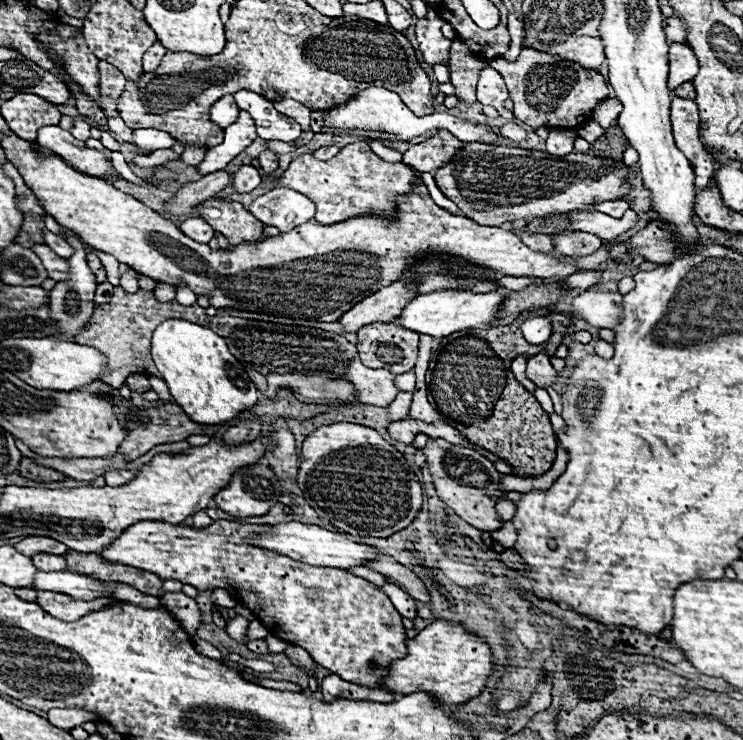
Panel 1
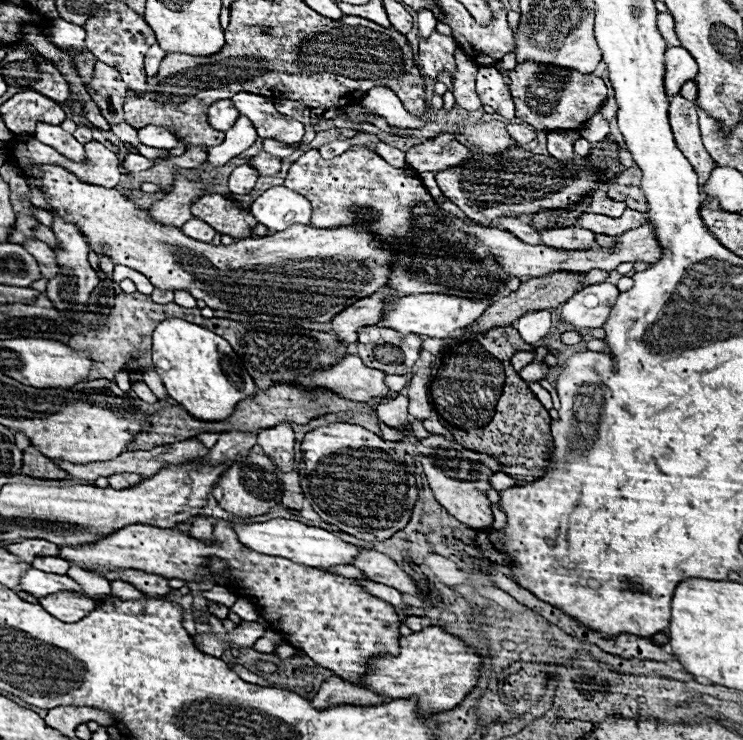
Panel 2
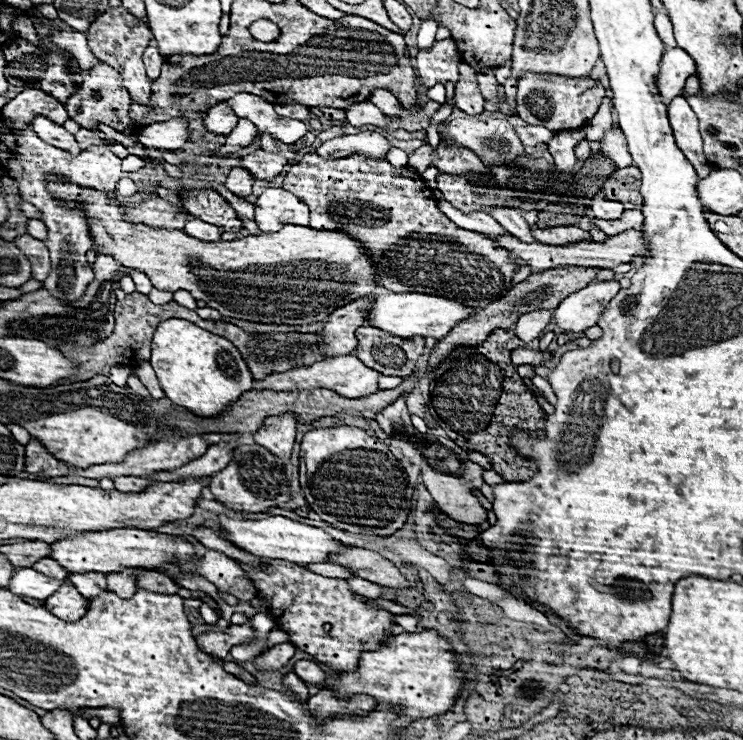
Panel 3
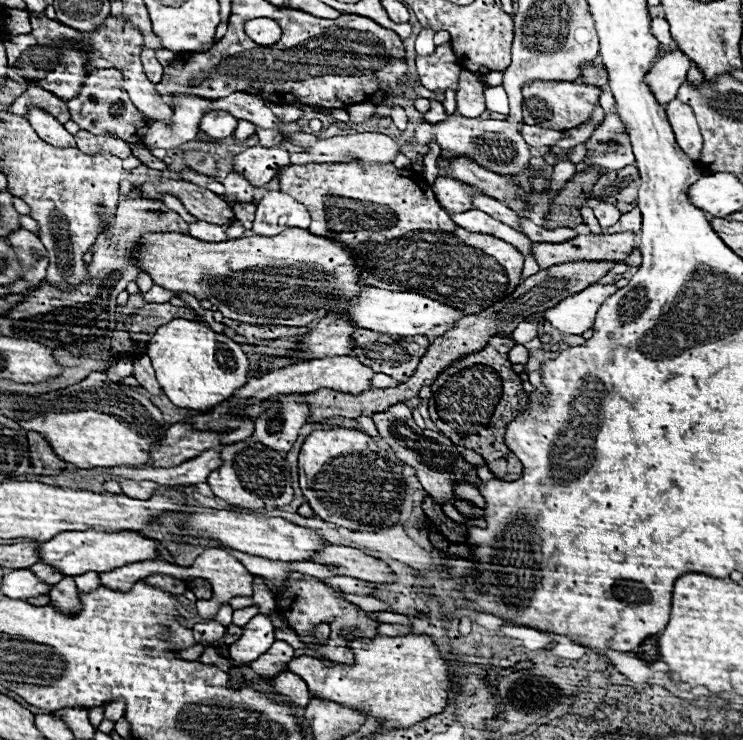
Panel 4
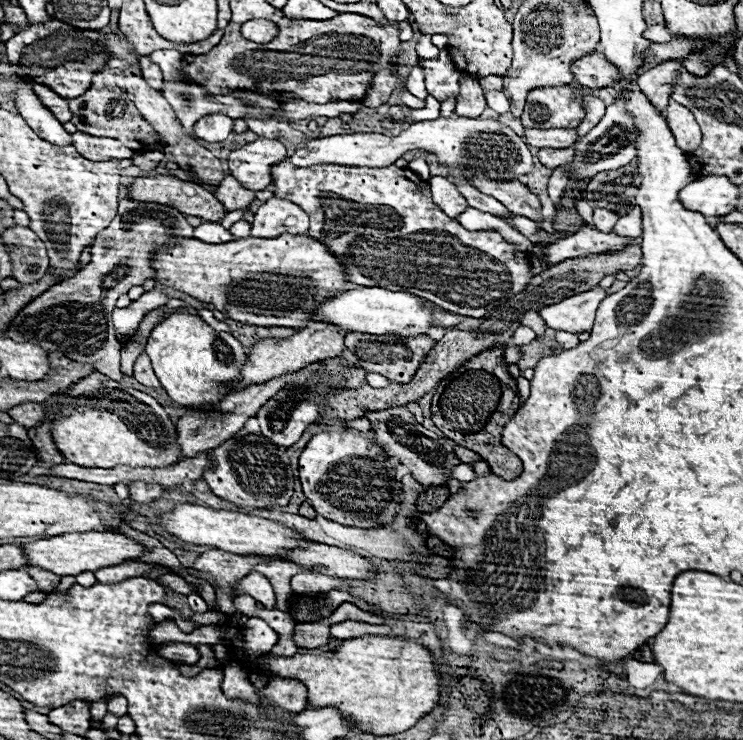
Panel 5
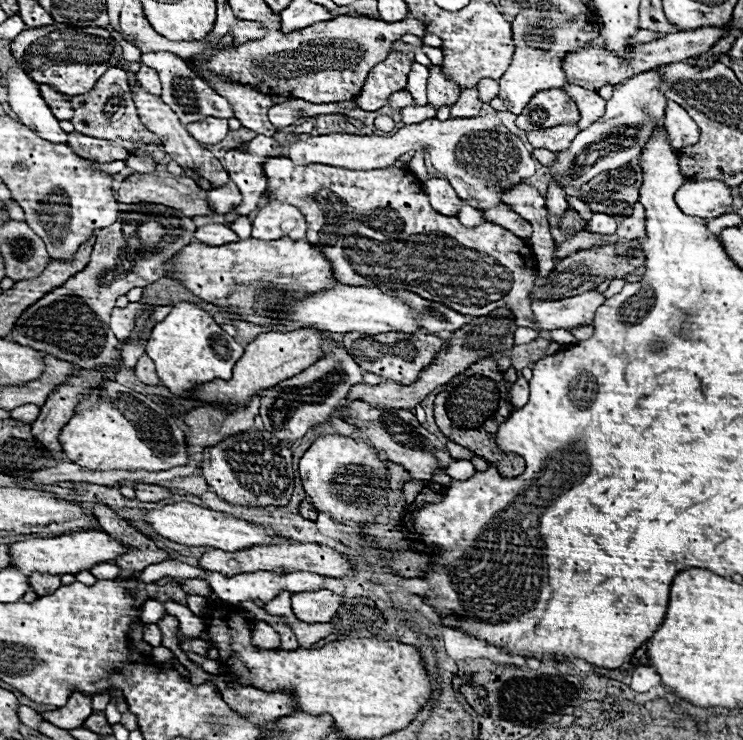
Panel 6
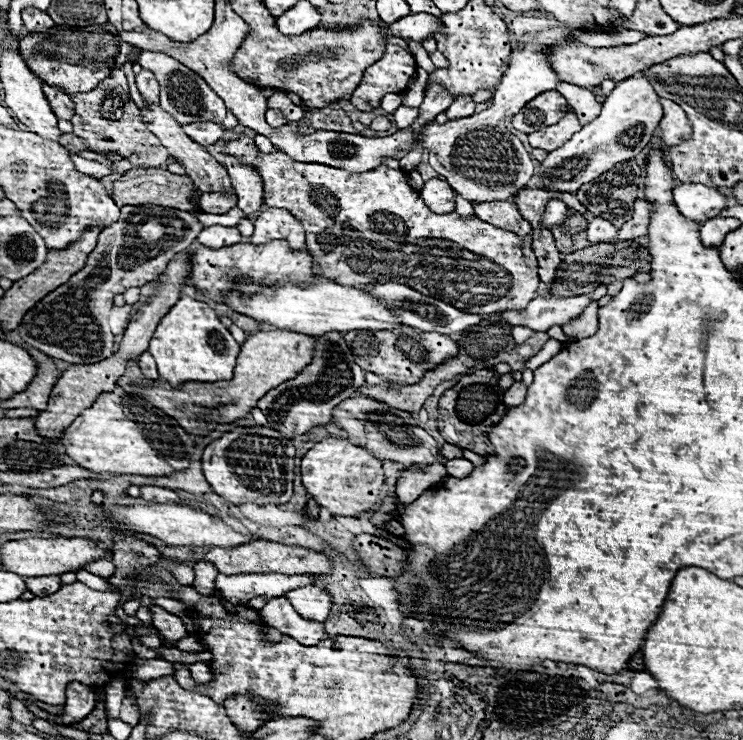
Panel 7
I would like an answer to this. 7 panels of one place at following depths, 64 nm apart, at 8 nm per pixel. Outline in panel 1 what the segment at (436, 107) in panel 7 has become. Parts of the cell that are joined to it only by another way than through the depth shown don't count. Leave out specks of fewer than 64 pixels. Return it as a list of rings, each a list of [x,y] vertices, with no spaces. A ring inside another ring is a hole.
[[[428,6],[426,18],[416,22],[416,40],[430,66],[434,66],[438,62],[448,64],[448,54],[450,54],[452,42],[442,36],[442,26],[444,26],[444,20],[436,14],[436,10],[432,10],[432,6]]]

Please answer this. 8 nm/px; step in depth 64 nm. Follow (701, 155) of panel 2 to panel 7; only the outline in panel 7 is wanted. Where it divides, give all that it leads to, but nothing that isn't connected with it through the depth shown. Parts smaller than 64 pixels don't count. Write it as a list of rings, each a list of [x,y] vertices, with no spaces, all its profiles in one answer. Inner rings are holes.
[[[660,98],[662,108],[664,108],[664,116],[660,120],[660,138],[666,146],[676,146],[684,140],[688,140],[692,136],[692,130],[688,126],[688,118],[686,112],[676,104],[670,102],[666,98]]]

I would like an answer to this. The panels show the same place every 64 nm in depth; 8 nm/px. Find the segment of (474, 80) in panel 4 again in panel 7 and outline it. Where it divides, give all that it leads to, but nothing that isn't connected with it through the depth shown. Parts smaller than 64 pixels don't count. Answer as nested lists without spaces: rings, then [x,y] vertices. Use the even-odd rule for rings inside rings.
[[[458,96],[452,106],[446,110],[448,118],[466,118],[476,114],[476,102],[472,100],[472,96]]]

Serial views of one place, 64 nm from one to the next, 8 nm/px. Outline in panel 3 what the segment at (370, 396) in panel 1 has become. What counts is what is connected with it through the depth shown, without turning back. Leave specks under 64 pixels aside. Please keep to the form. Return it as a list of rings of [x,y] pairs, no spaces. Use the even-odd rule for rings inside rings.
[[[344,354],[344,356],[316,362],[310,368],[294,368],[290,372],[272,374],[264,380],[254,380],[254,390],[294,390],[294,388],[312,390],[316,386],[328,386],[328,390],[336,390],[338,394],[344,394],[346,398],[360,398],[360,394],[372,394],[372,390],[380,390],[378,378],[380,378],[380,372],[364,366],[352,354]]]

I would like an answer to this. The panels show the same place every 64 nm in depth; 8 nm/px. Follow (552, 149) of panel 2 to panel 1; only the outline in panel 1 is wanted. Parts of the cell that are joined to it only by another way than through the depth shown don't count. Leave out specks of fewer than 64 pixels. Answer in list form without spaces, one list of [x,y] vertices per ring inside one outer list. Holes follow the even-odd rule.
[[[552,128],[550,136],[546,138],[546,150],[554,156],[566,156],[574,150],[577,136],[576,130],[572,128]]]

